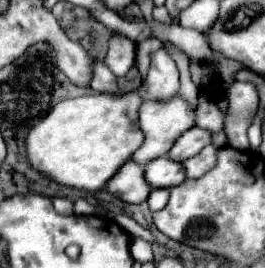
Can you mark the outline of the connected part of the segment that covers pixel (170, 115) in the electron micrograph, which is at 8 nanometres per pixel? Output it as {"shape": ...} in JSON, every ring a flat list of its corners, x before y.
{"shape":[[173,98,169,102,143,102,139,108,139,126,143,130,143,144,133,152,131,160,139,166,165,156,173,146,173,140,191,126,195,126,195,110,189,108,183,98]]}

